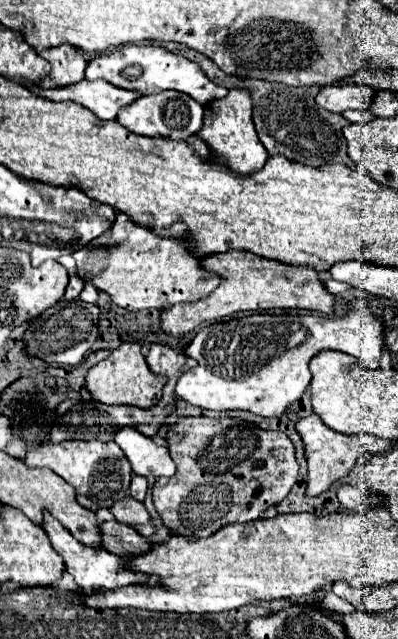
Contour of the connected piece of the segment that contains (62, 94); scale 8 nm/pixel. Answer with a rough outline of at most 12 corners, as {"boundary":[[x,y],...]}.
{"boundary":[[106,81],[42,89],[24,87],[52,101],[74,101],[100,119],[116,119],[120,107],[140,93]]}

